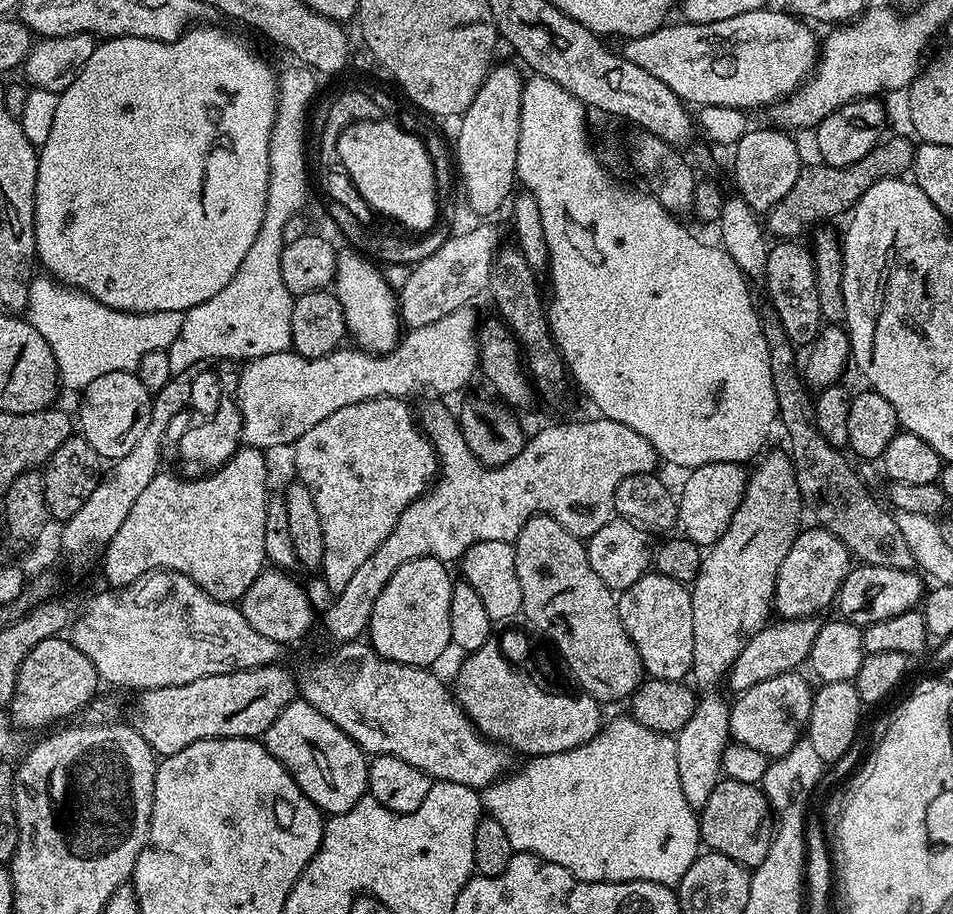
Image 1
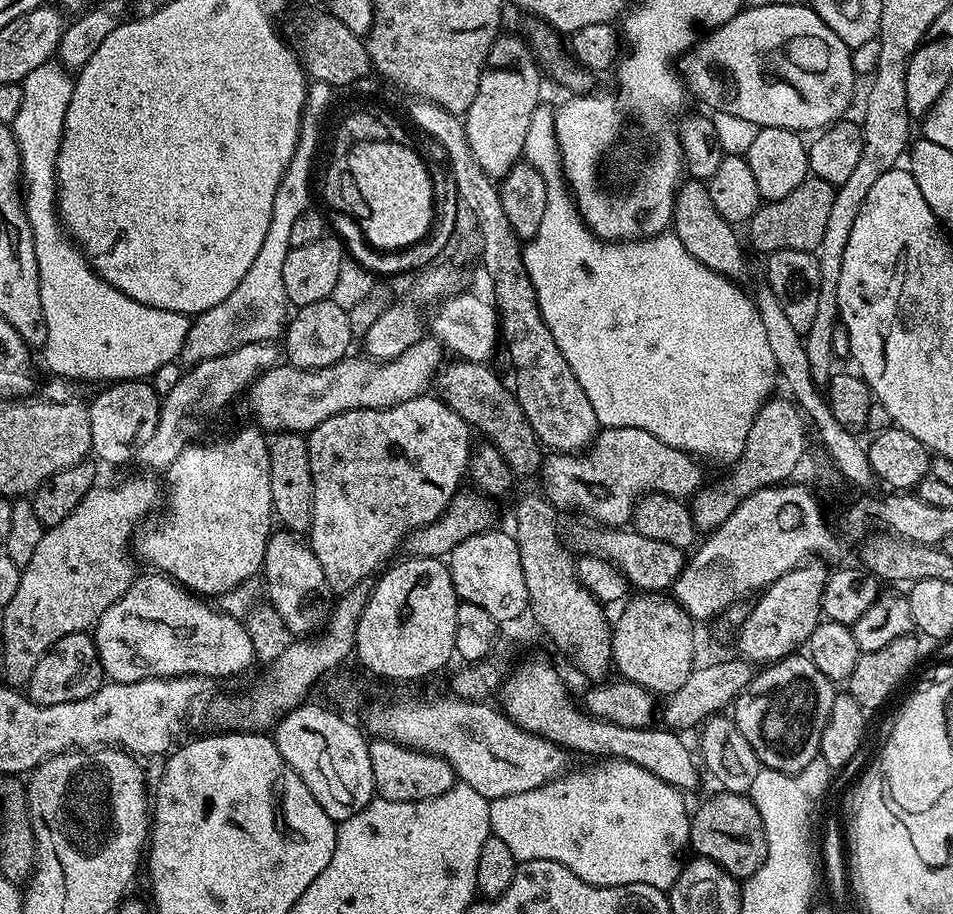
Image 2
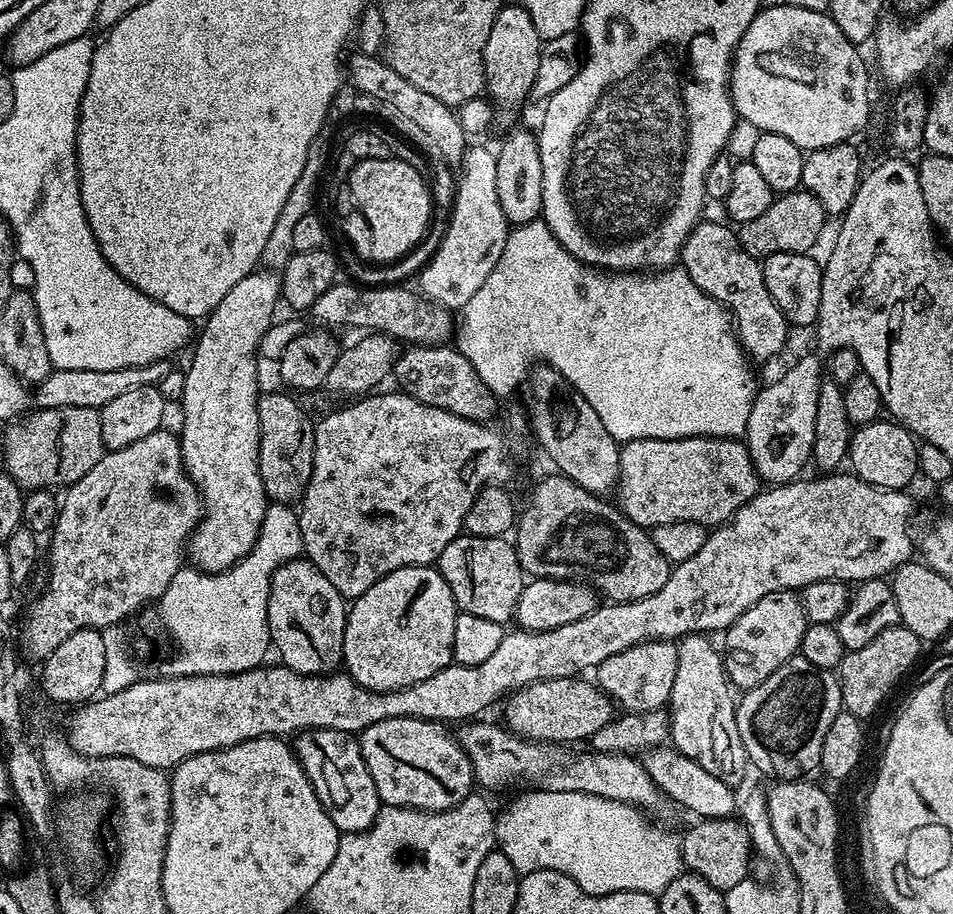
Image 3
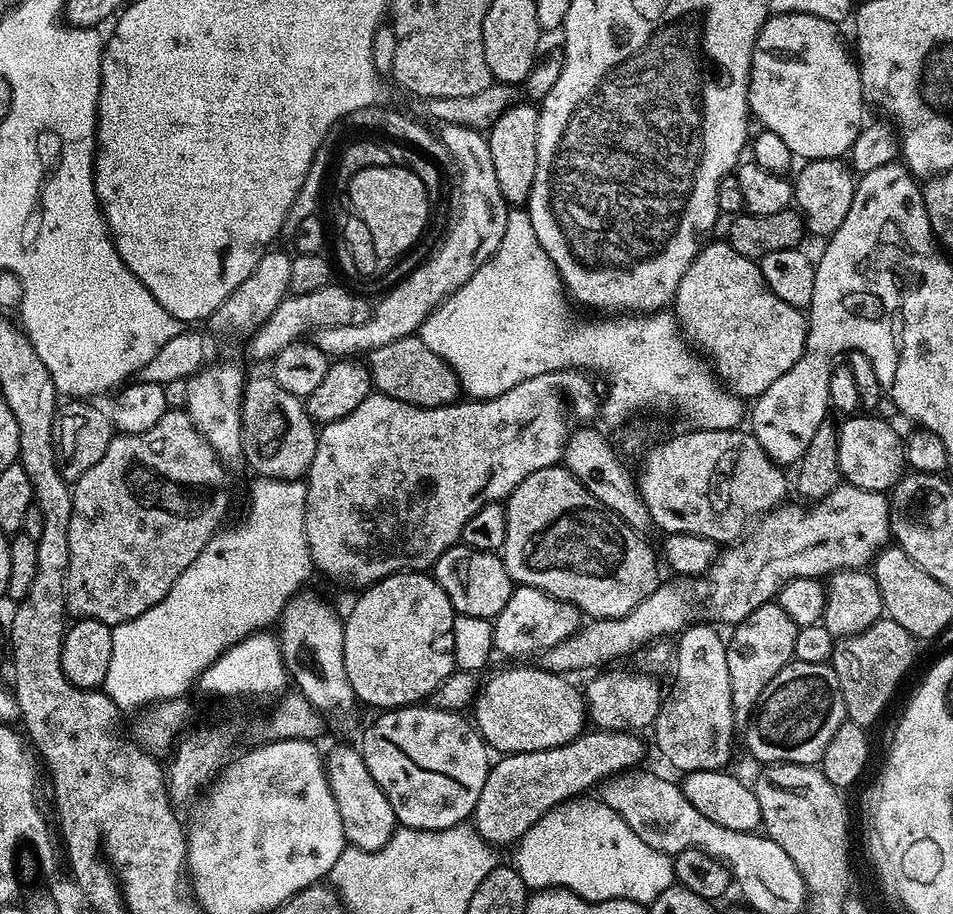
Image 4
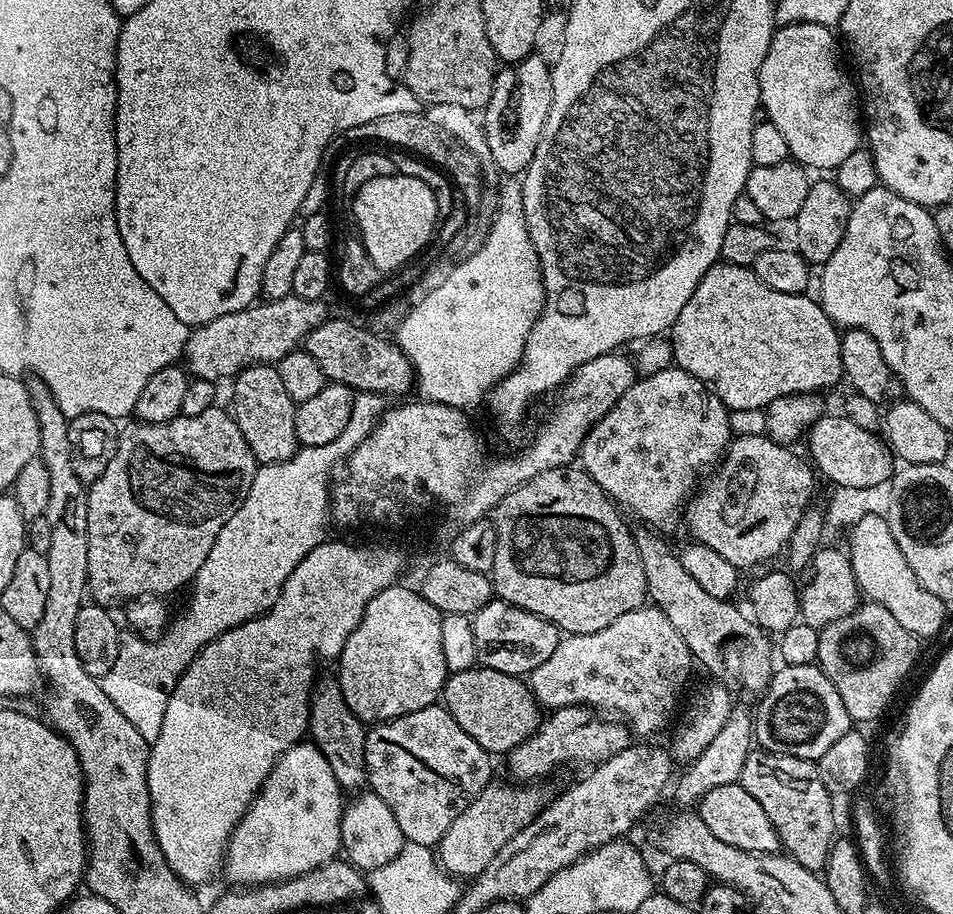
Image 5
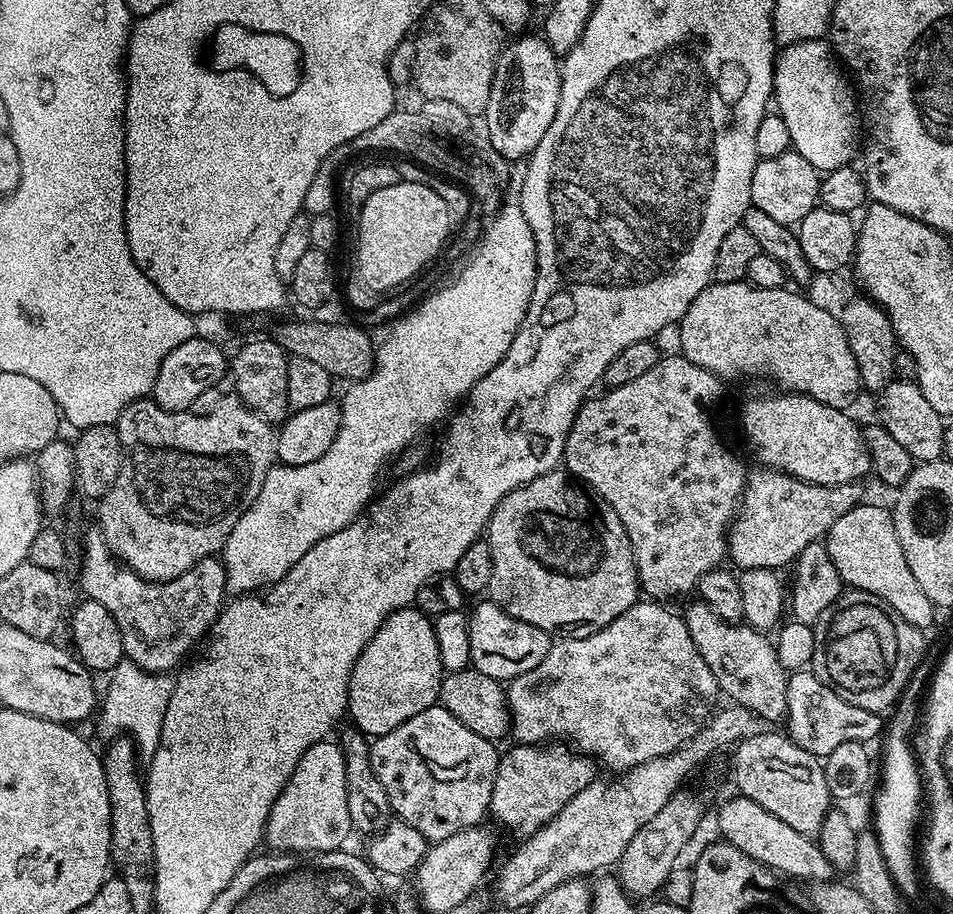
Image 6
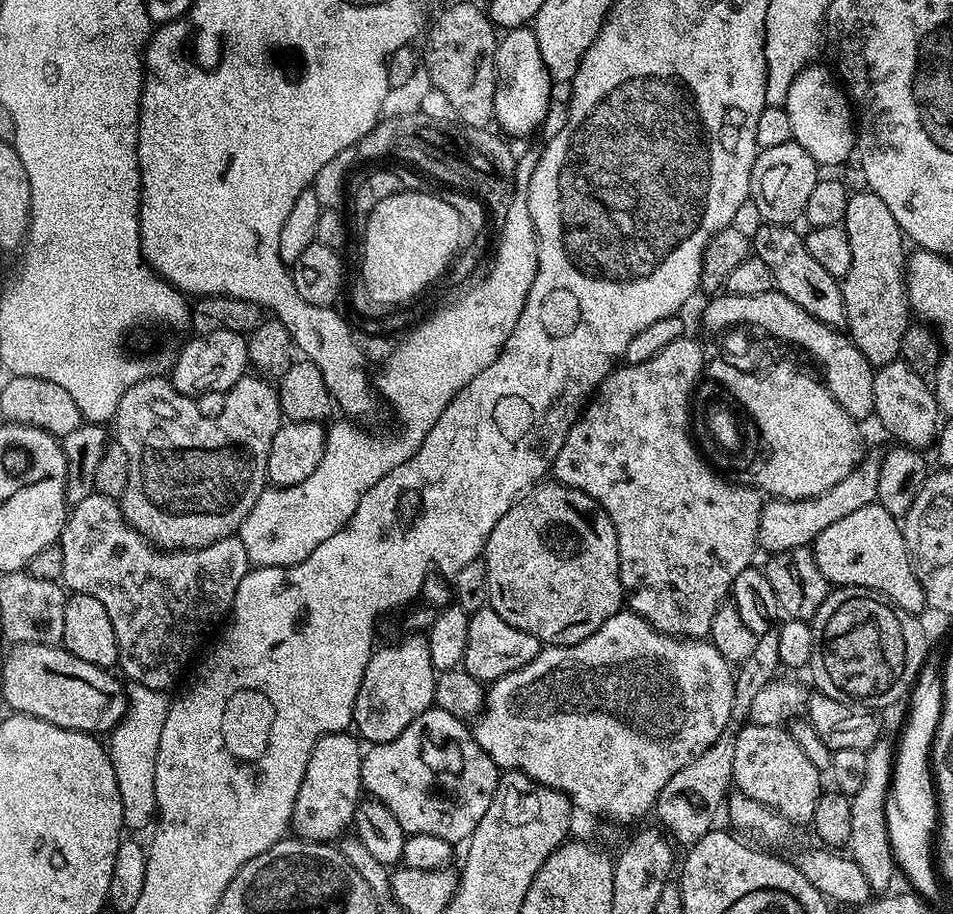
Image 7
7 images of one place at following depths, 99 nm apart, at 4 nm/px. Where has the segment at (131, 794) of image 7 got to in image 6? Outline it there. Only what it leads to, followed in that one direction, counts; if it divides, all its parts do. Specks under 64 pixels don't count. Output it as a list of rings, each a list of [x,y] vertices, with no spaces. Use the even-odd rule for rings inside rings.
[[[125,658],[117,668],[112,669],[107,680],[108,689],[105,692],[103,689],[102,707],[98,712],[101,734],[108,736],[107,738],[116,738],[123,734],[136,745],[136,755],[141,761],[151,760],[160,745],[162,718],[166,718],[173,677],[163,672],[144,672],[133,660]]]

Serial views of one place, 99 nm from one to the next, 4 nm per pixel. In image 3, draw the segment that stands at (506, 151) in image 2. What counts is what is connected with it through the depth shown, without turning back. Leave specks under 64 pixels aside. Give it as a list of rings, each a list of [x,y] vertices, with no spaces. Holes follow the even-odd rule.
[[[514,2],[505,3],[494,18],[494,26],[490,26],[490,38],[486,38],[484,47],[484,87],[496,104],[516,108],[526,100],[538,74],[541,47],[540,35],[526,9]]]

